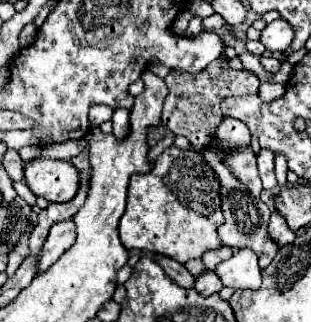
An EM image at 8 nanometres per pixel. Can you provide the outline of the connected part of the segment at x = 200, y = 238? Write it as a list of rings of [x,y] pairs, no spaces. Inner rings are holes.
[[[176,146],[166,148],[156,160],[148,174],[134,174],[128,188],[126,212],[120,220],[120,240],[128,250],[144,250],[170,256],[178,262],[188,262],[200,258],[206,250],[220,248],[216,228],[224,222],[220,210],[220,184],[214,176],[214,170],[204,162],[204,158],[194,150],[182,150]]]

